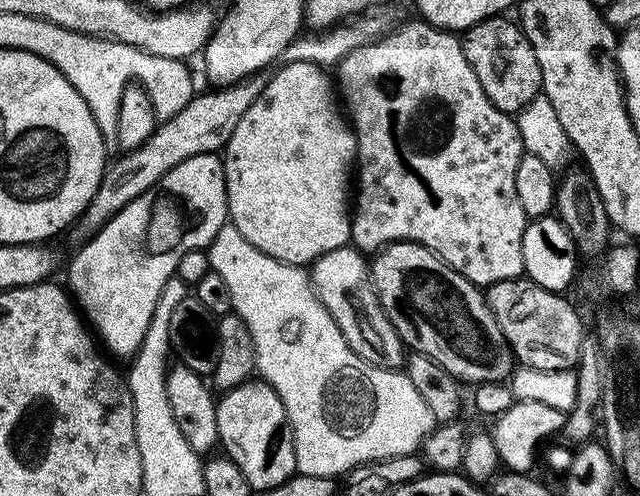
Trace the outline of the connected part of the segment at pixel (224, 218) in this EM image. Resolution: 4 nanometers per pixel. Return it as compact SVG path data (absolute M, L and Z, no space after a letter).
M198 154L189 160L185 160L181 164L177 164L169 173L164 176L160 182L153 184L141 196L137 196L129 204L125 204L125 208L121 208L121 212L114 214L99 231L93 234L89 241L73 258L69 264L69 284L68 287L86 316L86 319L93 322L92 327L101 339L102 345L112 350L121 357L130 359L139 353L143 346L143 341L147 335L149 328L149 320L153 320L153 312L157 308L157 300L161 296L161 288L165 288L165 284L170 278L176 277L179 265L181 264L181 256L185 256L185 252L190 250L206 250L211 245L212 240L217 236L217 232L221 232L223 226L228 225L229 215L227 212L227 181L225 180L225 172L223 171L223 159L219 154Z

